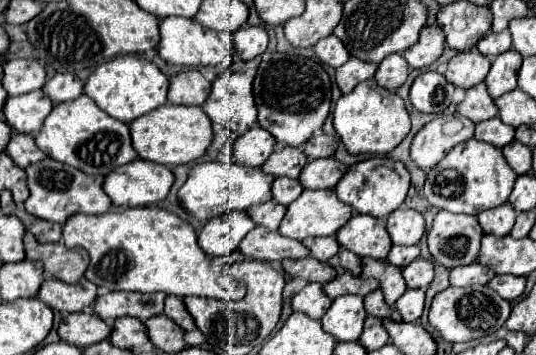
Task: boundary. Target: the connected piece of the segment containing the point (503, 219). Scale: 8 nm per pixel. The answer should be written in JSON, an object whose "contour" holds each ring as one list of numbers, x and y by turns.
{"contour":[[503,203,501,207,479,213,477,219,485,233,505,237,511,233,511,227,515,225,515,209,511,207,511,203]]}

